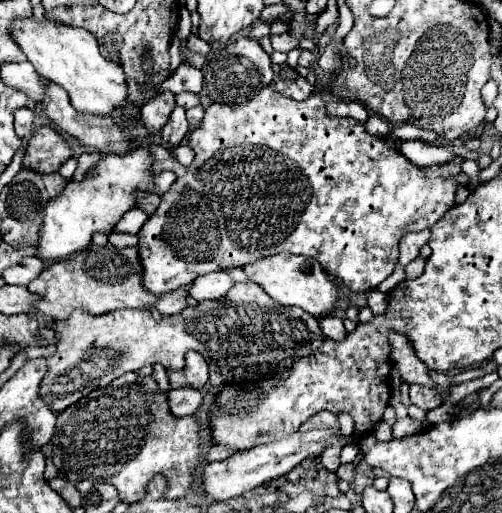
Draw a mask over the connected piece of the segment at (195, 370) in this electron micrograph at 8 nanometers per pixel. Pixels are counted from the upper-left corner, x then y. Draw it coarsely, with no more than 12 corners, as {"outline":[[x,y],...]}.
{"outline":[[199,352],[185,354],[181,372],[167,372],[171,388],[199,390],[209,380],[209,366]]}

